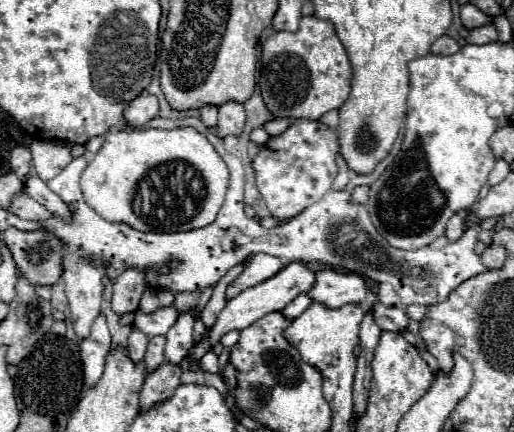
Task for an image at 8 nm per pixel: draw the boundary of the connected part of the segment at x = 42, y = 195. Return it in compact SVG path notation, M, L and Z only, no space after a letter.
M36 175L28 177L24 181L24 193L30 195L32 199L36 199L38 203L42 203L48 211L52 211L64 219L70 217L70 207L60 197L56 197L40 177L36 177Z

